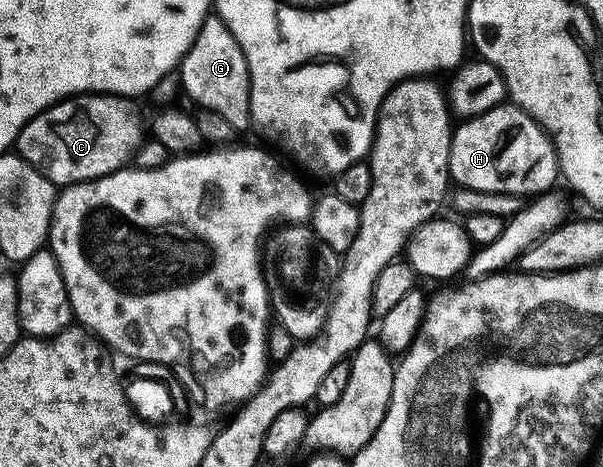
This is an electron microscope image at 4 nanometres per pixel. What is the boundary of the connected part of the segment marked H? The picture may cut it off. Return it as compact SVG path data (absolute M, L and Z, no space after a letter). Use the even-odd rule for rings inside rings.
M504 103L496 107L496 109L490 109L485 111L481 115L476 117L466 118L462 123L456 124L454 126L452 135L451 135L451 154L449 155L449 177L452 182L455 181L458 184L458 188L462 189L472 189L475 192L487 192L487 193L509 193L509 194L518 194L518 195L528 195L527 193L533 193L531 195L543 195L548 192L547 189L551 184L554 183L555 177L560 176L561 170L559 168L559 159L555 155L555 146L548 134L545 132L542 125L535 120L534 117L531 117L527 114L524 109L520 109L518 105L514 103Z

